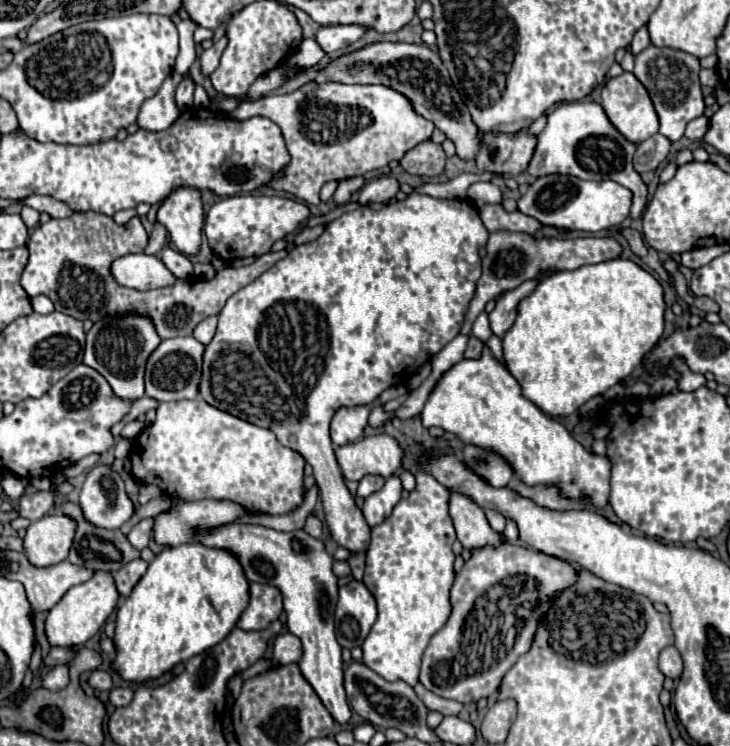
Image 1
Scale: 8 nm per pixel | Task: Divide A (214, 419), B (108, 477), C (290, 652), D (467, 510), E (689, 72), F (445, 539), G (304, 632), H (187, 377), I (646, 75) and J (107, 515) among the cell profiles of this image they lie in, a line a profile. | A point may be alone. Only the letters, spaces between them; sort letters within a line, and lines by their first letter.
A
B J
C
D
E I
F
G
H

